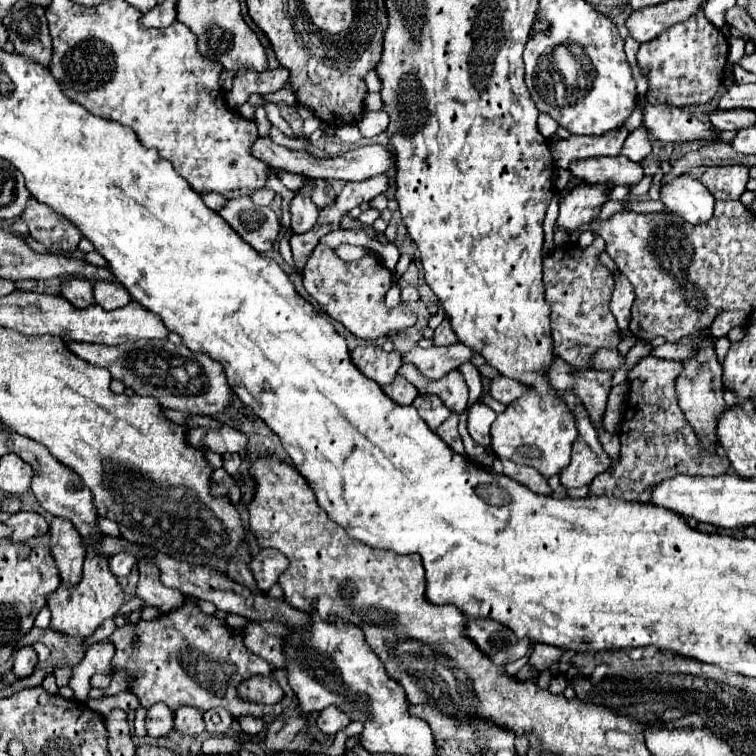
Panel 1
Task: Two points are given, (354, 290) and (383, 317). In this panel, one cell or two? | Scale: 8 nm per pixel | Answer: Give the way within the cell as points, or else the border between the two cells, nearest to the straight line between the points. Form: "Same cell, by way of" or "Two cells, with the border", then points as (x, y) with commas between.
Same cell, by way of (377, 316)

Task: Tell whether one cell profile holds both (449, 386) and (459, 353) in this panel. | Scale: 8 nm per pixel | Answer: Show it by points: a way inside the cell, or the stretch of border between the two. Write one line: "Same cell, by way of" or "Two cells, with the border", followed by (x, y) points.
Two cells, with the border (403, 362), (414, 364), (415, 368), (418, 368), (423, 376), (429, 377), (431, 380), (443, 379), (450, 371), (458, 369)

